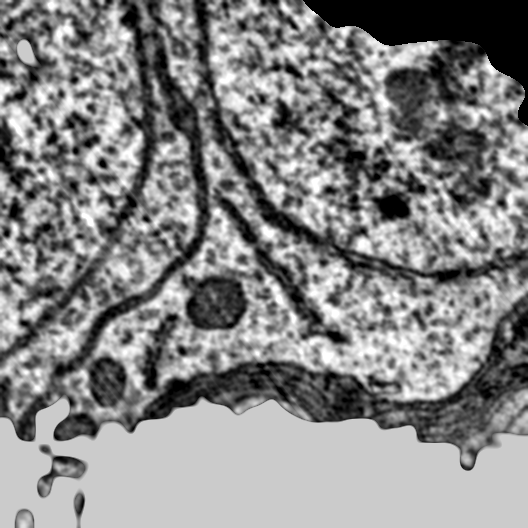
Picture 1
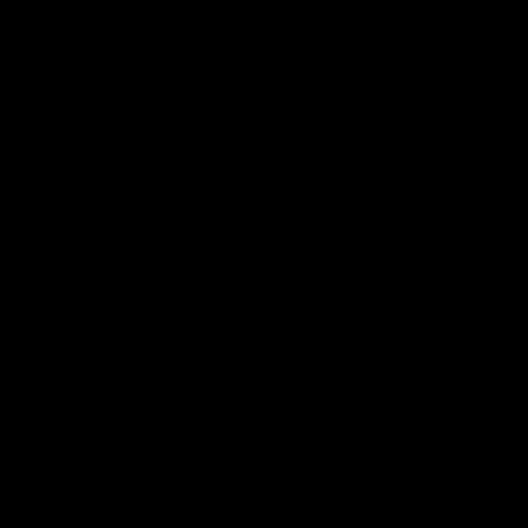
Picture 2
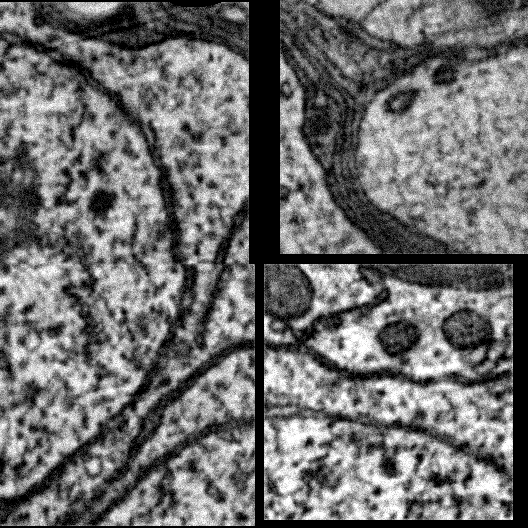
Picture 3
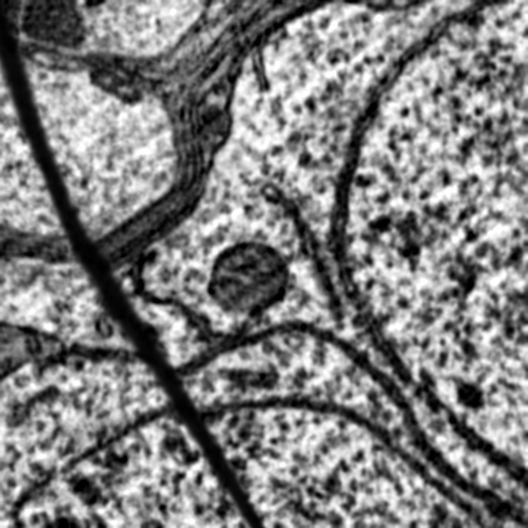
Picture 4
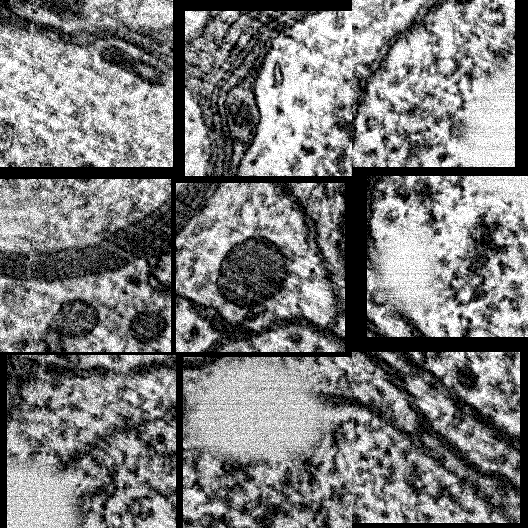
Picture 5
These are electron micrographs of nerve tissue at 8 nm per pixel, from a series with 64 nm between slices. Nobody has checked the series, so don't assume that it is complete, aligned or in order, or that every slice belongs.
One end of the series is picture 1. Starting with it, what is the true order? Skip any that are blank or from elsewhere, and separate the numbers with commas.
1, 3, 5, 4

